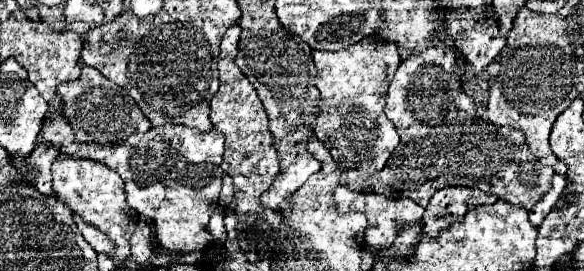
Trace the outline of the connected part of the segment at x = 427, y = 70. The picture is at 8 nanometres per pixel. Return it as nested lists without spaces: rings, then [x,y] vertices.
[[[430,44],[422,54],[410,56],[400,64],[396,70],[390,88],[388,88],[388,102],[386,102],[386,116],[392,120],[400,134],[400,144],[384,170],[380,174],[360,180],[358,172],[348,172],[348,186],[352,190],[360,192],[374,192],[384,196],[404,196],[414,200],[420,206],[426,206],[432,198],[432,194],[446,186],[466,186],[466,188],[478,188],[486,194],[494,194],[500,200],[506,200],[514,206],[522,206],[530,210],[540,196],[544,196],[552,188],[552,176],[554,170],[550,166],[542,166],[540,160],[532,156],[528,150],[526,138],[520,130],[510,126],[494,126],[492,122],[482,122],[476,118],[476,108],[470,96],[464,94],[460,76],[456,74],[456,60],[454,54],[446,52],[442,44]]]

